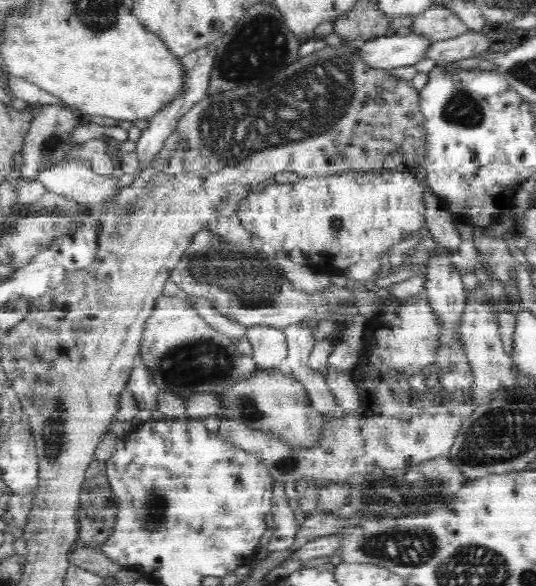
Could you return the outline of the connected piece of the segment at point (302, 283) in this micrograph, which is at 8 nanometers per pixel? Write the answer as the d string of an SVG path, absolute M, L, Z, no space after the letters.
M276 250L274 261L283 271L285 278L296 289L312 293L316 289L322 289L331 285L332 274L316 272L316 270L308 266L296 253Z

